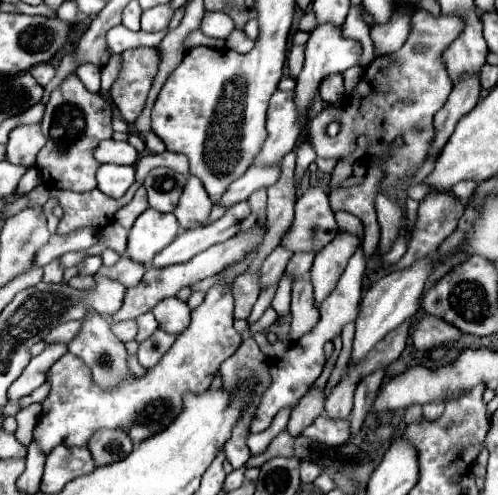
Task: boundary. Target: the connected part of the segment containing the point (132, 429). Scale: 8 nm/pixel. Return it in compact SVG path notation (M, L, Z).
M226 276L220 284L212 286L206 292L204 302L192 310L190 326L176 338L174 346L162 356L158 366L150 368L144 376L134 378L134 382L126 382L118 390L102 390L90 382L88 366L66 352L58 358L48 370L46 382L50 384L48 396L42 404L42 418L34 428L34 436L40 442L44 454L48 454L54 446L70 444L70 446L86 446L90 436L100 428L120 428L124 430L134 444L142 442L150 434L162 430L174 420L174 414L182 410L182 394L184 392L202 392L212 384L212 378L218 366L230 358L242 338L234 330L232 322L232 294L228 284L234 276Z

